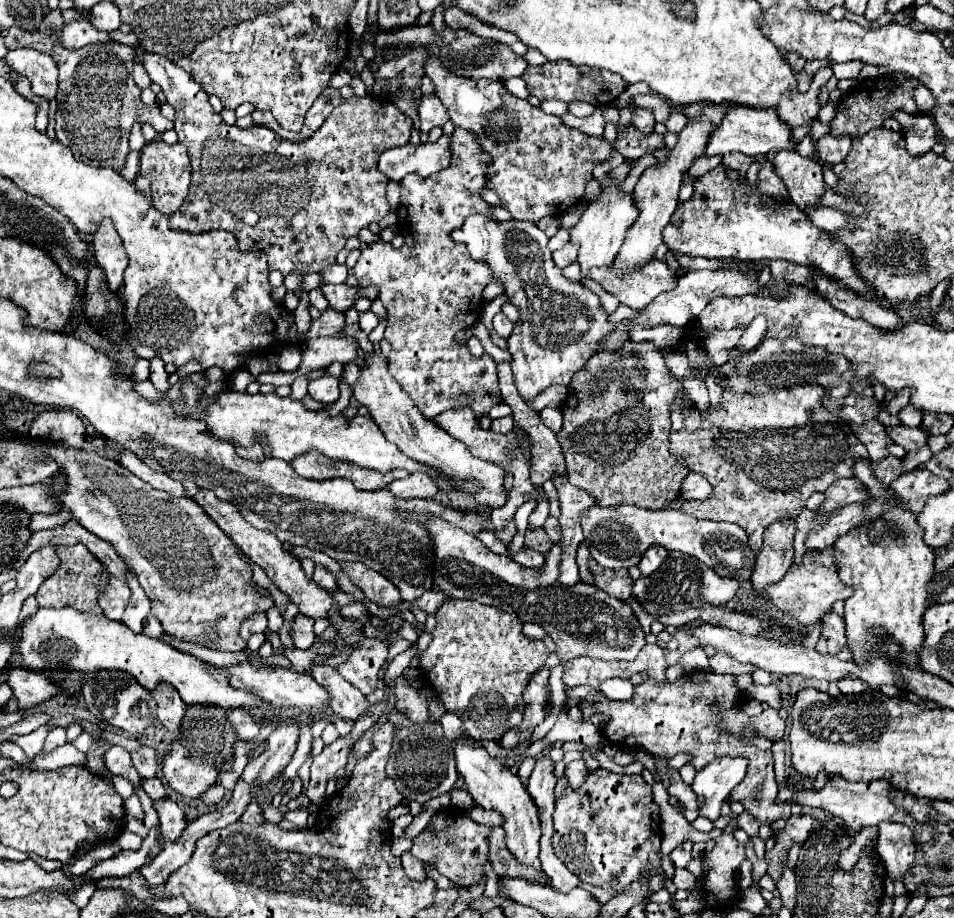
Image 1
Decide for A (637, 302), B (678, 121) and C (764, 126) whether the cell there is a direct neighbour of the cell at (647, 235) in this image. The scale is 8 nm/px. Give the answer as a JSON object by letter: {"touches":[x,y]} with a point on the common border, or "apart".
{"A":{"touches":[632,271]},"B":{"touches":[684,127]},"C":{"touches":[715,126]}}

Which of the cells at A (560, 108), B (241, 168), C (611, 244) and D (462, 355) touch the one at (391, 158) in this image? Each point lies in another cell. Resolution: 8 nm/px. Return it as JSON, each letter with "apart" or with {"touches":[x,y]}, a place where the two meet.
{"A":"apart","B":{"touches":[381,154]},"C":"apart","D":{"touches":[434,173]}}

